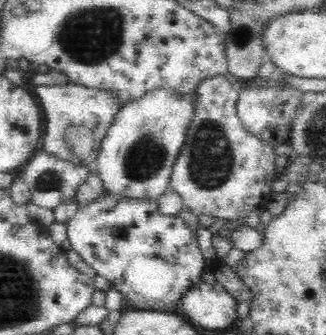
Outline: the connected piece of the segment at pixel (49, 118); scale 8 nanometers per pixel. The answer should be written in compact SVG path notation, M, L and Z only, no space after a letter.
M69 82L68 84L60 84L60 86L34 86L34 94L38 96L40 105L43 109L44 118L46 119L46 130L42 136L42 150L48 154L52 154L65 160L72 162L72 146L64 146L66 142L66 128L70 132L70 128L78 128L80 130L90 130L94 144L92 150L86 154L90 158L80 158L82 162L88 160L95 161L101 147L101 140L105 137L108 128L113 124L115 117L123 107L120 97L112 90L106 88L88 88L80 84Z

